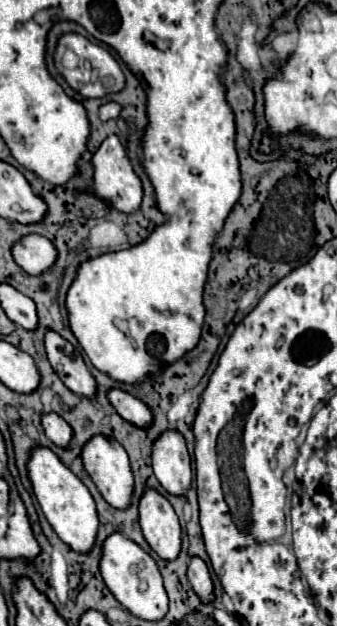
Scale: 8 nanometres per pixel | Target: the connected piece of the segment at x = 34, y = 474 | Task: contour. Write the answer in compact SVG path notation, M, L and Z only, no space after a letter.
M47 447L31 449L29 461L27 461L27 473L29 473L33 493L41 505L41 511L43 511L45 519L51 523L51 527L55 529L55 533L59 535L59 539L77 553L91 551L95 537L97 537L99 519L97 519L97 511L95 511L95 501L93 501L89 489Z

